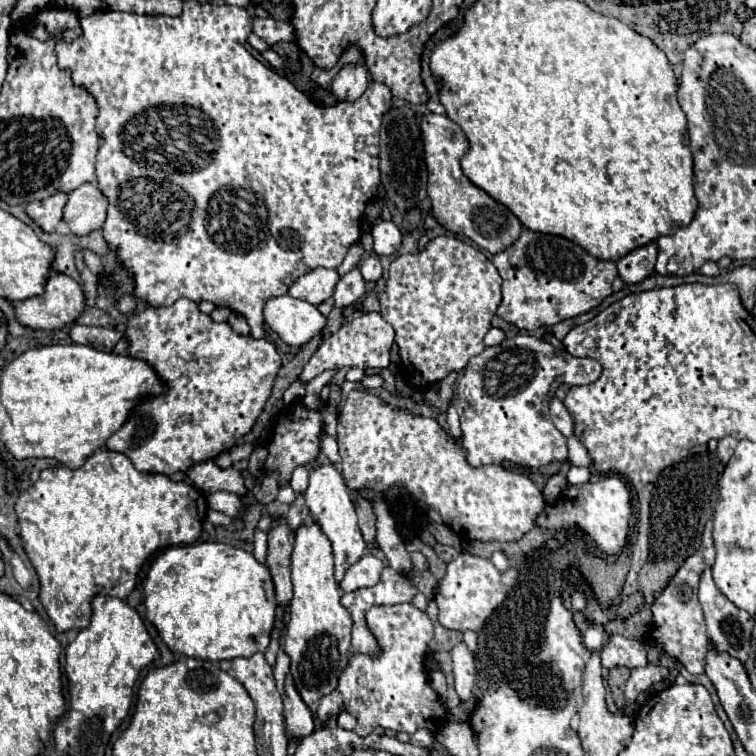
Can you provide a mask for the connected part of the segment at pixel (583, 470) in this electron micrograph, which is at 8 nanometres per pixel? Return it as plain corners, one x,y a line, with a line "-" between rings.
571,466
566,474
566,479
569,484
583,484
590,479
590,471
587,467

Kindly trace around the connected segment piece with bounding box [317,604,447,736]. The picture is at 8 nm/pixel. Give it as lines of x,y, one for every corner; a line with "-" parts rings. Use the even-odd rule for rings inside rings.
413,604
373,606
367,612
367,626
381,646
379,656
353,654
349,666
339,678
339,686
321,698
317,718
325,720
341,710
351,712
357,718
355,732
369,736
377,726
393,732
413,734
419,728
437,732
447,720
447,708
439,702
439,694
427,686
425,654
427,644
433,638
433,622

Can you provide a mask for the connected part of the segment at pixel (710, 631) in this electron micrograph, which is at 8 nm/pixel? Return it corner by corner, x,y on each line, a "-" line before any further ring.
709,522
709,524
705,526
705,534
703,534
703,542
701,542
701,554
703,554
703,558
705,558
707,570
703,572
701,584
699,584
699,602
701,602
703,612
705,612
707,636
709,636
709,642
711,642
711,646
713,646
713,650
717,650
719,654
721,654
721,652
733,654
733,658
737,658
741,664
745,664
747,658
749,658
749,650
751,650
753,616
749,616
745,610
741,610
741,608
737,608
733,602
729,602
729,600
717,590
717,586
715,586
715,582
713,582
711,566
713,566
713,562
715,562
715,550
713,550
711,530
713,530
713,524

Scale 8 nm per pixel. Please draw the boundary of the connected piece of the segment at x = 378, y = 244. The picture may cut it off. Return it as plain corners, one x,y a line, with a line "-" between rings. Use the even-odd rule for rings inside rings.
383,220
373,226
373,238
375,238
373,250
377,256
391,256
401,248
401,232
389,220

